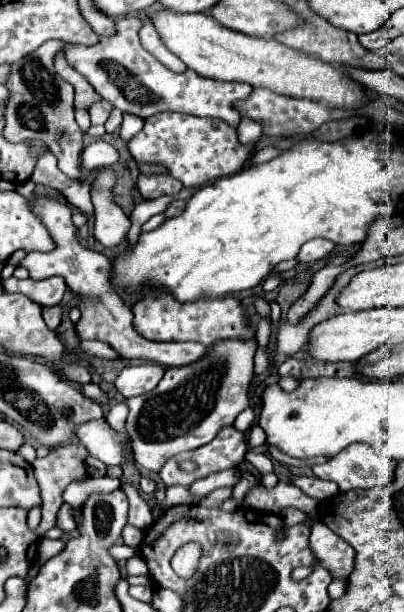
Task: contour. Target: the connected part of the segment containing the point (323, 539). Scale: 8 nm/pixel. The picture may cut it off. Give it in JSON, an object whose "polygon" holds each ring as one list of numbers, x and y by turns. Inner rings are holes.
{"polygon":[[319,519,311,525,311,549,333,577,347,577,353,571,355,551]]}

